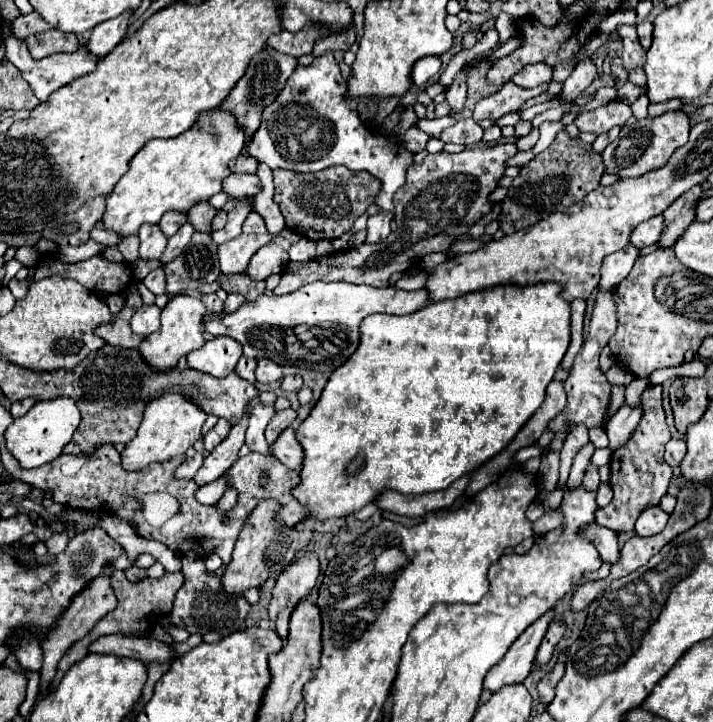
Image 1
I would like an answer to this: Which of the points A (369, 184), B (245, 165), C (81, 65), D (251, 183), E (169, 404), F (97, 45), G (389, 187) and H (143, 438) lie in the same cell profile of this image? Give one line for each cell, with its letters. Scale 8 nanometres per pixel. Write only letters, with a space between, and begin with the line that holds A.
A
B
C
D
E H
F
G

